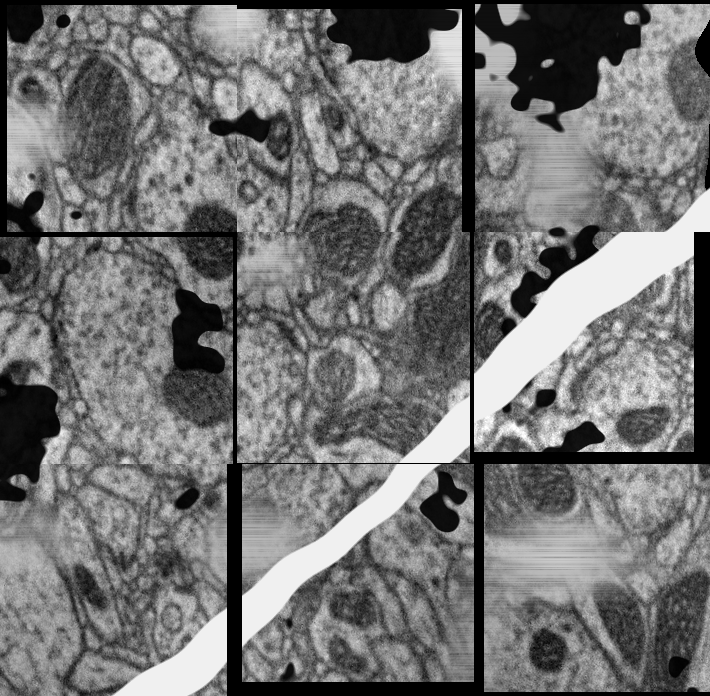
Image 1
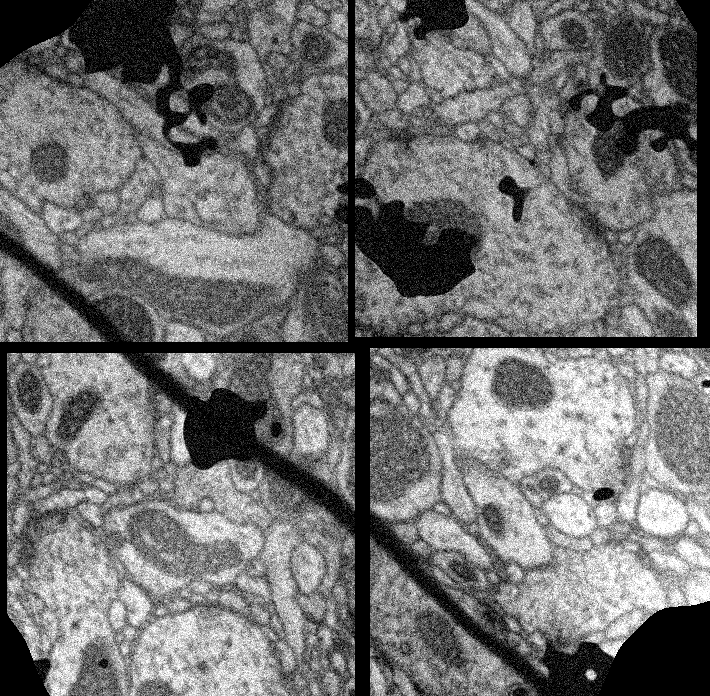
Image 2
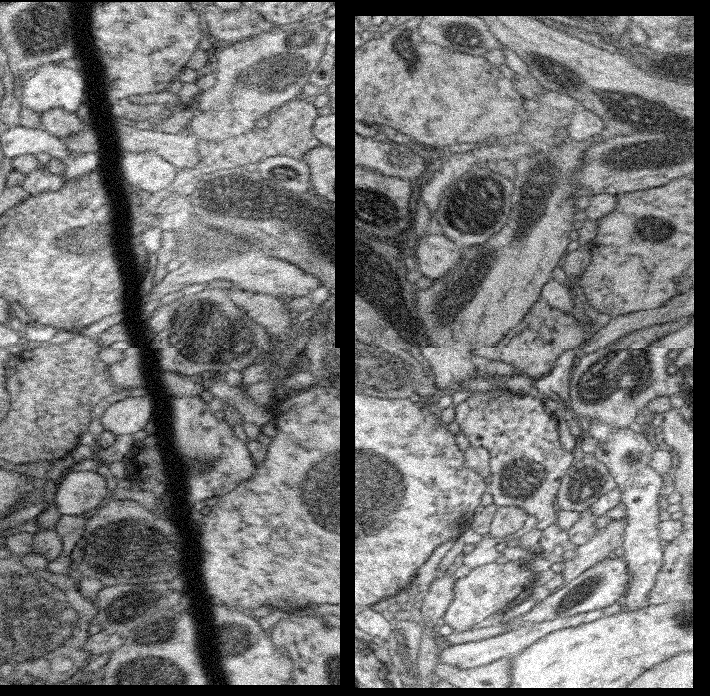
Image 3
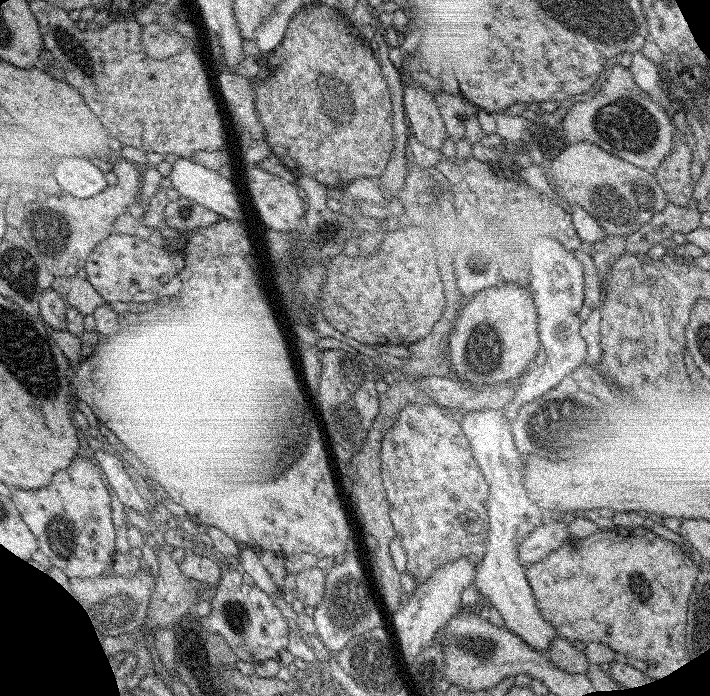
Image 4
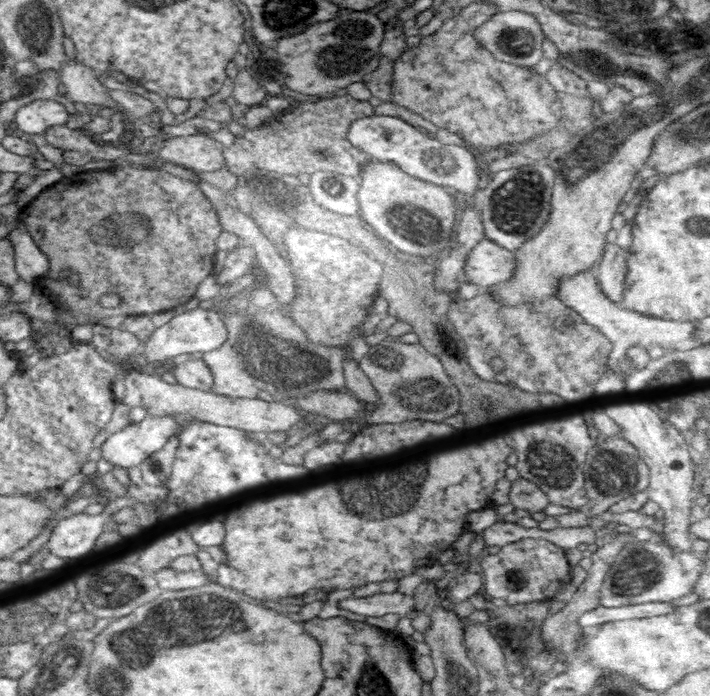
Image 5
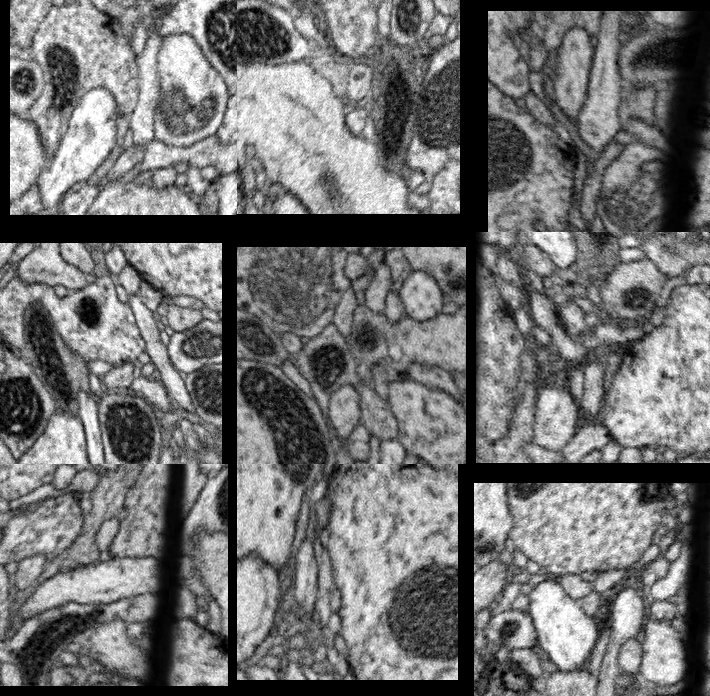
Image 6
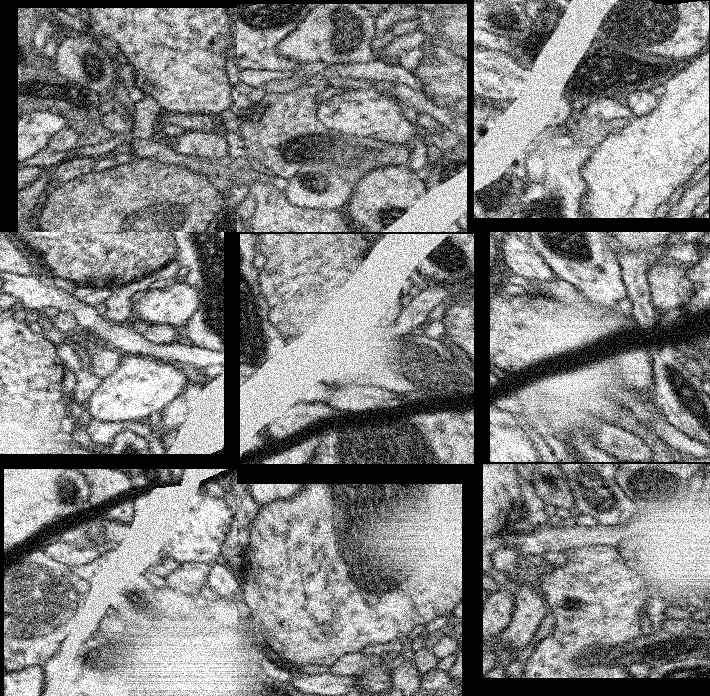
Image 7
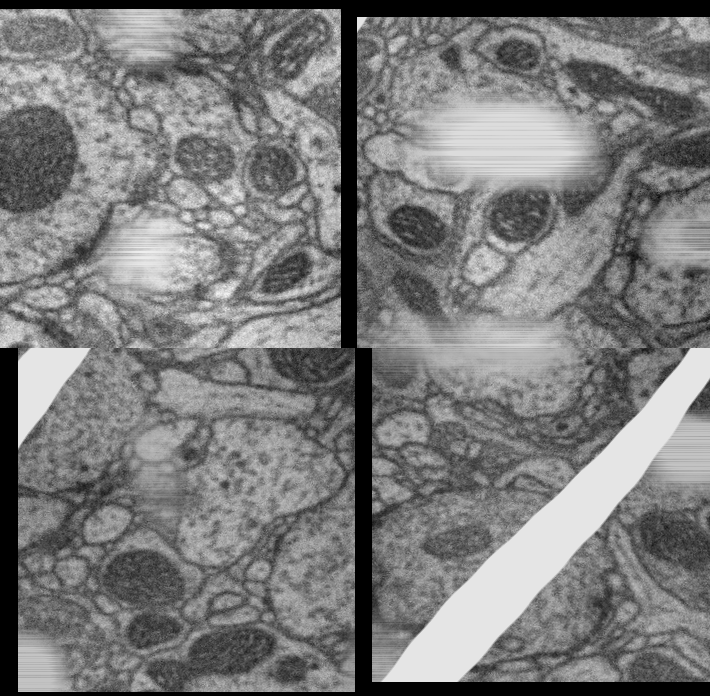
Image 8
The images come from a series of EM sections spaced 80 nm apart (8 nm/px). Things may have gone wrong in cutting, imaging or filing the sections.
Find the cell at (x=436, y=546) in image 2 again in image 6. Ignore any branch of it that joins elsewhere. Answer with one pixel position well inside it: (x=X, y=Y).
(x=664, y=662)

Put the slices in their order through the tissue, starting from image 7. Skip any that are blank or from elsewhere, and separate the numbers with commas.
7, 6, 4, 5, 8, 3, 2, 1

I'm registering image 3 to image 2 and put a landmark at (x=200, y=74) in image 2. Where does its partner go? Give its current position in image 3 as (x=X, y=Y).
(x=627, y=373)

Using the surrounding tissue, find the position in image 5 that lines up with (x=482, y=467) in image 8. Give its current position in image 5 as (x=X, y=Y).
(x=125, y=150)

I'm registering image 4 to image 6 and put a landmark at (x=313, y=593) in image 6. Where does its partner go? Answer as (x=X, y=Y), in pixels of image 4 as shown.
(x=124, y=469)

